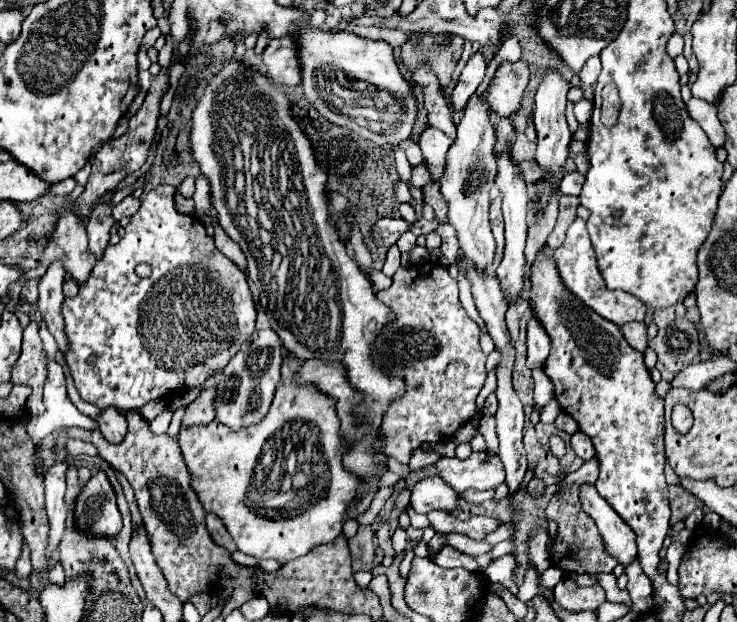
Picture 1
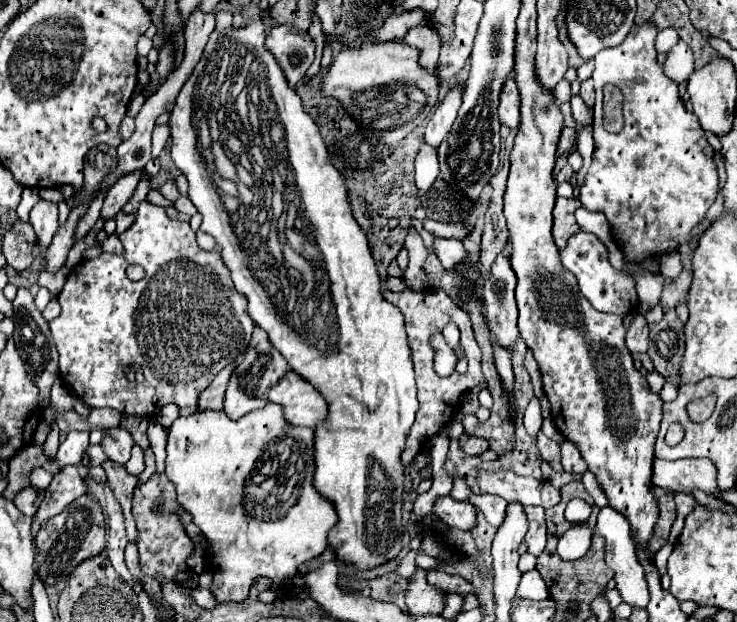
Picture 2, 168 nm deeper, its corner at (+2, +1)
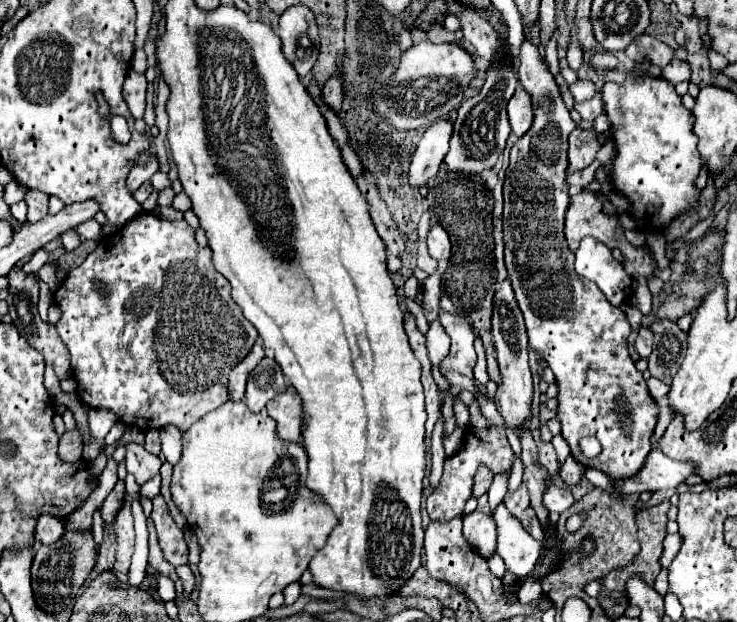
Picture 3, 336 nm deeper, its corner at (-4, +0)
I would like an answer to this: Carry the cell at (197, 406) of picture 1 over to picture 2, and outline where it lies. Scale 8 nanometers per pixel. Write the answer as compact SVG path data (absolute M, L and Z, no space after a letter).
M230 363L228 367L224 367L214 377L214 381L210 383L210 387L200 395L200 407L198 407L198 411L204 411L204 409L222 409L224 407L224 391L228 387L228 379L230 379L234 367L236 367L236 363Z

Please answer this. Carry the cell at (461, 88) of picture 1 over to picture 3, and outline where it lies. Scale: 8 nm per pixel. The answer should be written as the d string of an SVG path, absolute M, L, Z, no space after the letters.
M448 116L440 118L432 126L426 128L416 152L412 154L410 164L410 184L422 188L436 172L440 162L448 152L448 142L452 136L452 120Z

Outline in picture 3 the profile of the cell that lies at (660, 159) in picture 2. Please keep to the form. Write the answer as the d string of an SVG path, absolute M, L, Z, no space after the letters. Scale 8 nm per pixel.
M644 58L636 62L636 70L628 74L622 86L606 82L602 88L604 110L610 120L610 134L616 146L616 156L612 160L612 186L630 202L630 216L636 222L638 232L662 232L674 218L686 216L698 210L698 200L702 190L696 186L698 174L702 170L702 158L698 152L698 136L694 134L694 114L682 104L682 96L674 90L674 84L666 78L656 78L648 72L652 62Z

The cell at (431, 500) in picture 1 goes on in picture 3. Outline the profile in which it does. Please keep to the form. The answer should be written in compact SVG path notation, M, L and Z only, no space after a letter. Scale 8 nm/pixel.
M474 510L470 514L464 514L464 536L468 544L484 558L488 558L496 550L496 524L492 516Z

